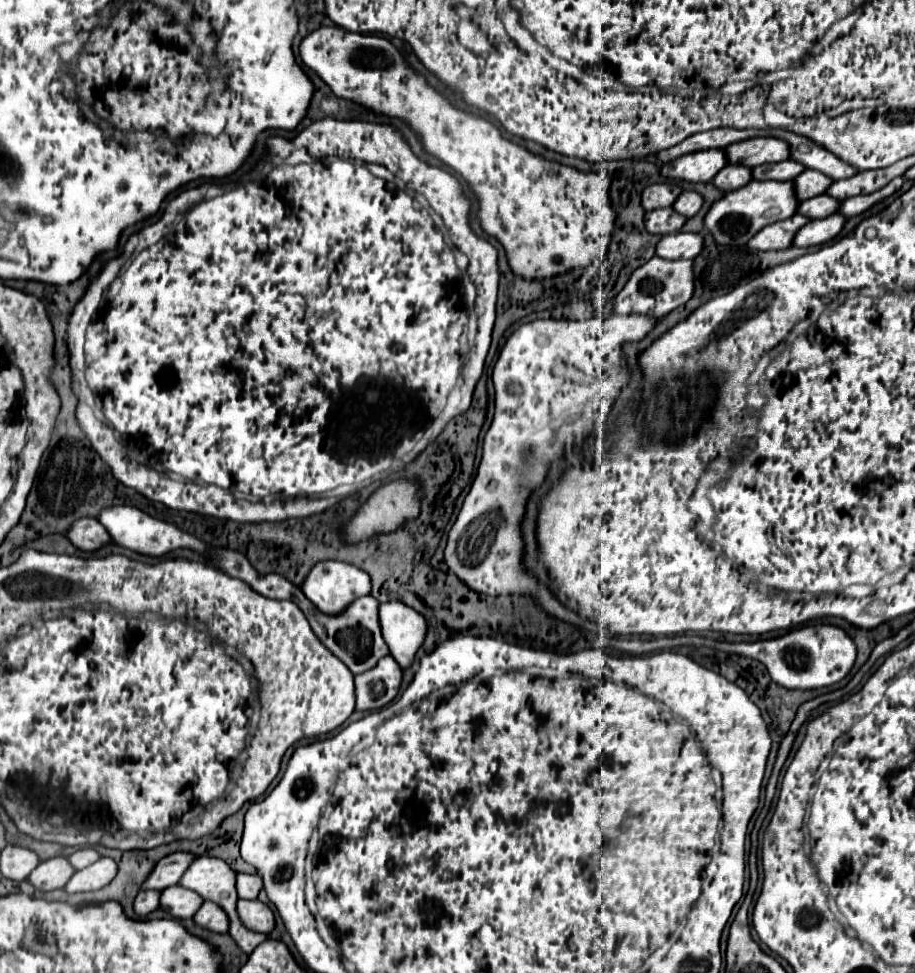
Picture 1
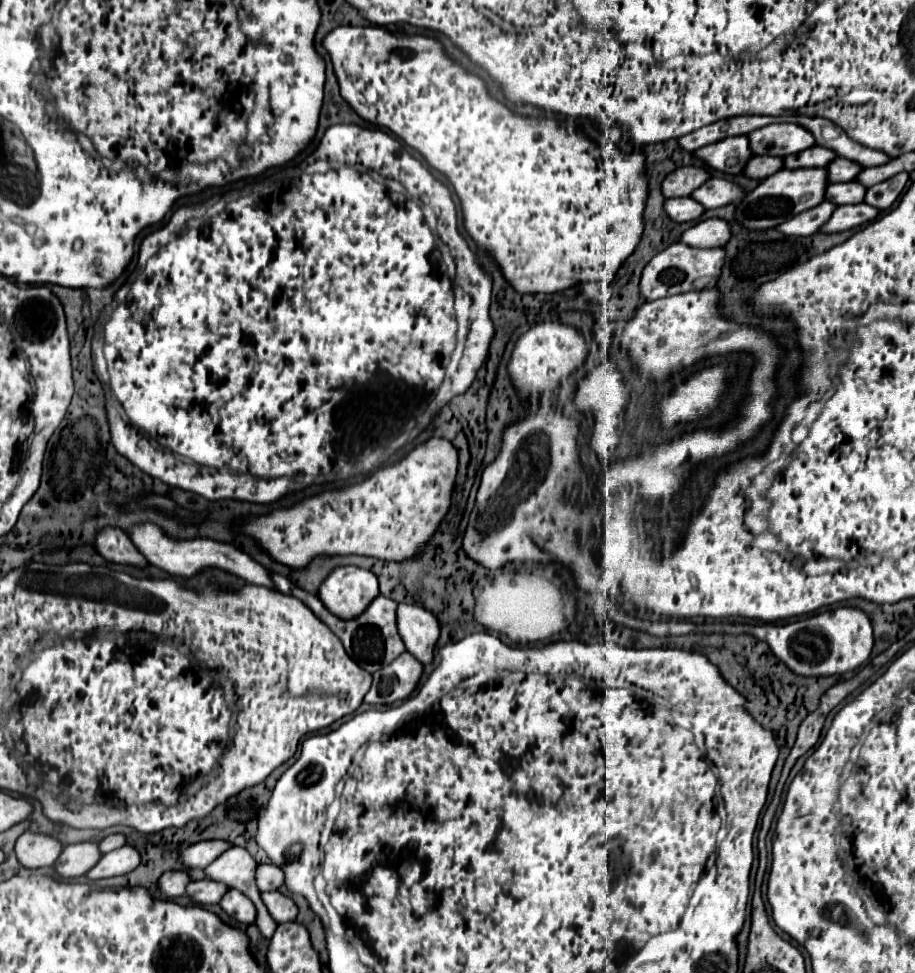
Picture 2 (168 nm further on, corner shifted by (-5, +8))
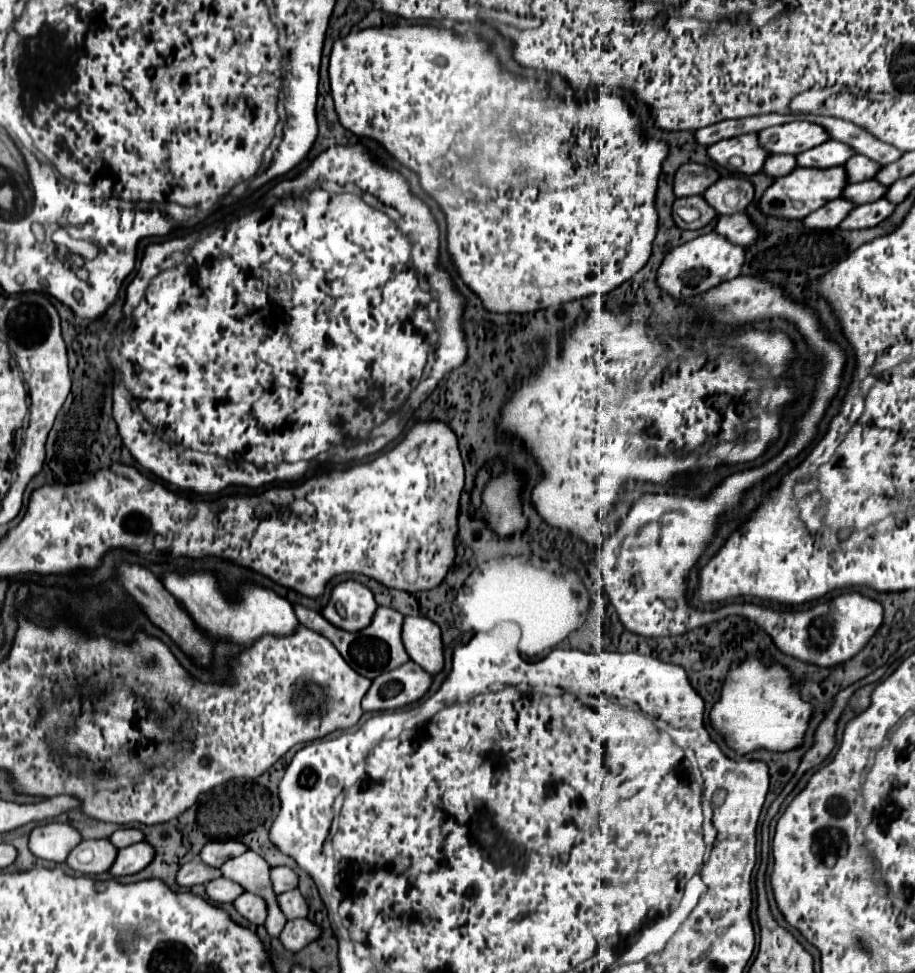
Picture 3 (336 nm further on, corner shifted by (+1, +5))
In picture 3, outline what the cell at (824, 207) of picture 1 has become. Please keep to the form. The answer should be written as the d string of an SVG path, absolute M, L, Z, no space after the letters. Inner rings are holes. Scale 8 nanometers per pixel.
M866 180L866 182L858 182L858 184L848 184L842 190L842 198L860 206L860 204L868 204L868 202L882 198L884 192L886 192L886 186L878 186L878 182L874 182L874 180Z

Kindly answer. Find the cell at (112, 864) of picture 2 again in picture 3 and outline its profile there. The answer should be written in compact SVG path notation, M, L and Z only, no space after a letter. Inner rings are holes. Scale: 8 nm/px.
M138 842L132 846L126 846L122 850L118 850L118 856L114 860L114 864L110 866L108 874L110 876L126 876L126 874L136 874L140 870L144 870L154 858L154 850L150 850L150 846L146 846L146 842Z

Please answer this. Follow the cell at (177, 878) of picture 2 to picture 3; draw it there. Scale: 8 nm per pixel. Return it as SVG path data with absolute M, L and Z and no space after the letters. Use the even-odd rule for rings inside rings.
M198 858L184 864L178 874L176 874L176 884L182 886L182 888L188 888L188 886L194 886L194 884L206 884L208 880L214 880L218 874L218 868L208 868L204 866Z

